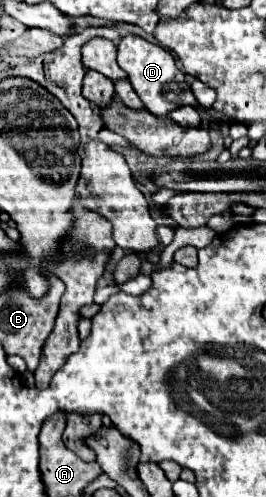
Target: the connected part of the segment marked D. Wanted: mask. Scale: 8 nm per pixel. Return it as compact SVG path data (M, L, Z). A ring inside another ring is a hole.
M126 36L118 44L118 64L128 74L132 88L144 102L144 108L148 112L152 112L154 116L164 118L180 106L196 106L198 104L194 94L190 92L184 72L178 70L174 56L168 50L164 50L162 46L146 42L144 38L138 38L138 36Z

